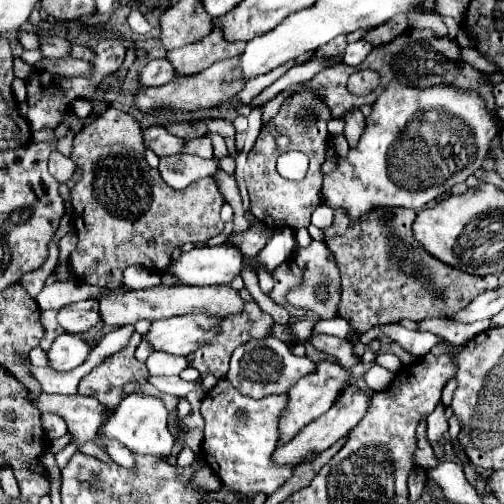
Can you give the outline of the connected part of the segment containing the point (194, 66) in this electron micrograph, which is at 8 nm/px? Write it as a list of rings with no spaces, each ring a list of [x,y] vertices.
[[[211,30],[199,44],[167,52],[167,60],[173,64],[177,76],[193,76],[219,60],[239,56],[239,52],[243,52],[243,42],[227,44],[219,32]]]

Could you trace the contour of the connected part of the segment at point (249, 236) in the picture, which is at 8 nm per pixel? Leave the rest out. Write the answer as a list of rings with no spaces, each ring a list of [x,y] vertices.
[[[253,224],[251,230],[247,230],[241,236],[231,236],[229,242],[231,244],[239,244],[243,256],[253,256],[255,252],[259,252],[259,248],[263,248],[271,240],[271,236],[273,236],[273,230],[271,228]]]

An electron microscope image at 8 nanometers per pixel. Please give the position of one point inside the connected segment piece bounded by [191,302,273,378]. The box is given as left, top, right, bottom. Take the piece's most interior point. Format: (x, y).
(213, 358)

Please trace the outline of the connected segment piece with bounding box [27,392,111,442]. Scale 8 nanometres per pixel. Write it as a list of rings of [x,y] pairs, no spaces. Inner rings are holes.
[[[27,392],[27,400],[39,412],[55,412],[59,414],[69,432],[73,434],[73,442],[85,442],[97,436],[99,428],[111,416],[111,410],[95,398],[85,396],[61,396],[61,394],[33,394]]]

